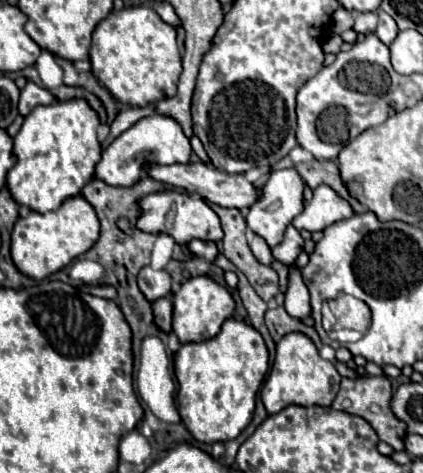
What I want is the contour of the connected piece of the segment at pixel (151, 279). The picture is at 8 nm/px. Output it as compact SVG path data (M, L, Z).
M151 266L141 268L139 272L139 290L149 302L155 302L171 294L171 276L165 270L153 270Z

